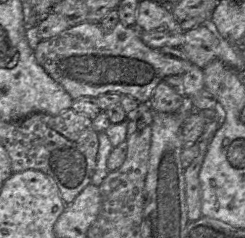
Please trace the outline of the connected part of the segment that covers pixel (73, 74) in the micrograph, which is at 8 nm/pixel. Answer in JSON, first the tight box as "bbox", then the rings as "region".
{"bbox":[33,21,193,103],"region":[[[84,21],[80,24],[69,27],[68,29],[66,29],[65,31],[63,31],[61,34],[59,34],[54,38],[41,40],[33,51],[34,51],[37,63],[56,83],[58,83],[63,87],[63,89],[70,95],[72,100],[82,96],[97,98],[98,96],[105,93],[118,93],[120,95],[133,97],[139,103],[149,103],[156,86],[161,81],[165,80],[167,77],[172,75],[183,75],[193,65],[193,63],[188,59],[188,57],[186,56],[186,54],[181,48],[171,48],[171,47],[162,47],[158,49],[150,48],[142,42],[142,40],[138,37],[133,27],[125,26],[120,21],[111,31],[104,31],[99,26],[99,24],[92,23],[89,21]]]}

